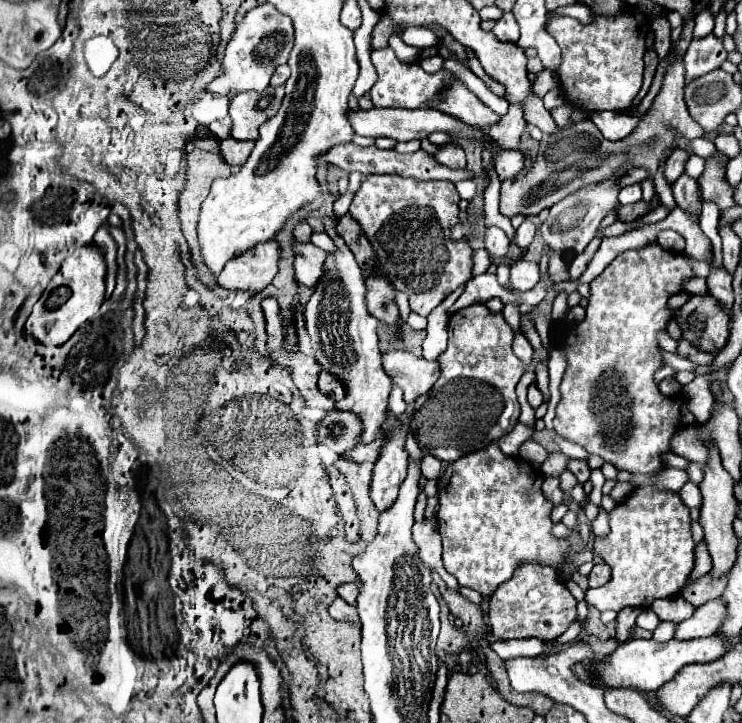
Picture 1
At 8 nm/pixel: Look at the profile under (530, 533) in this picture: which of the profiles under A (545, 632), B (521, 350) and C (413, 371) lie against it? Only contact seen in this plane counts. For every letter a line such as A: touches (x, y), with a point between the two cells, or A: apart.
A: touches (529, 562)
B: apart
C: apart

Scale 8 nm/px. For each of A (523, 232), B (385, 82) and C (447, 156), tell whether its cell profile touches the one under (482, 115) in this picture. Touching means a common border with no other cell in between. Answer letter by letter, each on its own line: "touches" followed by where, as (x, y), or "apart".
A: apart
B: touches (443, 95)
C: apart

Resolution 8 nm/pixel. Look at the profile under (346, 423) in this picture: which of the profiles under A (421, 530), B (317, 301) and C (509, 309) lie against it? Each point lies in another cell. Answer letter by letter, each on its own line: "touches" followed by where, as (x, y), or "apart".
A: apart
B: touches (361, 423)
C: apart

